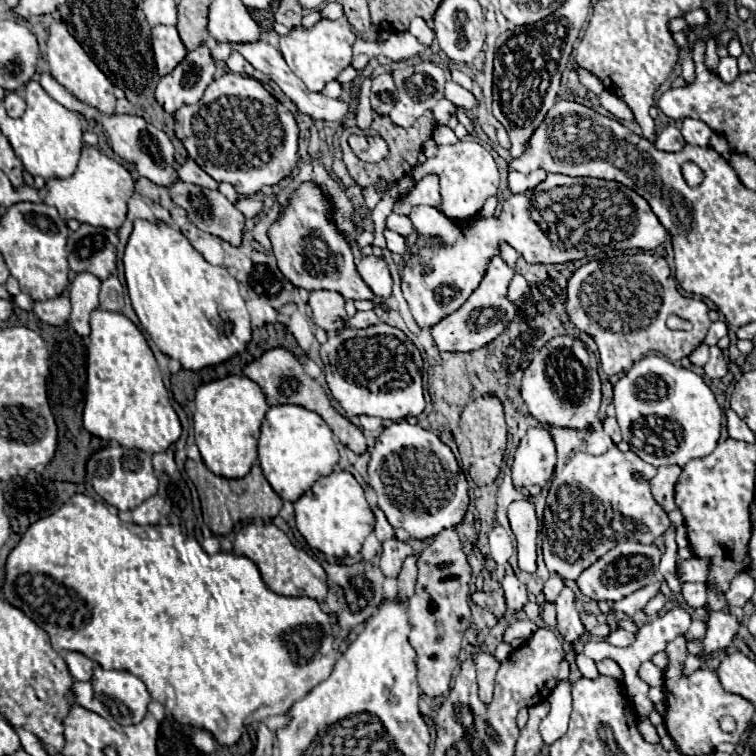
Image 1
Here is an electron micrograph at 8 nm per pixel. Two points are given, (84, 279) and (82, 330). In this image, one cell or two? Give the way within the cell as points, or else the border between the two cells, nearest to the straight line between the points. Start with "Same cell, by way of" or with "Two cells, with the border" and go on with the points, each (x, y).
Same cell, by way of (88, 302)

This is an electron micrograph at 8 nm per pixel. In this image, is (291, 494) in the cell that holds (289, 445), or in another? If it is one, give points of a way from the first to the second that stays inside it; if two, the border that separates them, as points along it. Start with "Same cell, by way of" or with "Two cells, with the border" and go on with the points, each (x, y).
Same cell, by way of (293, 470)

